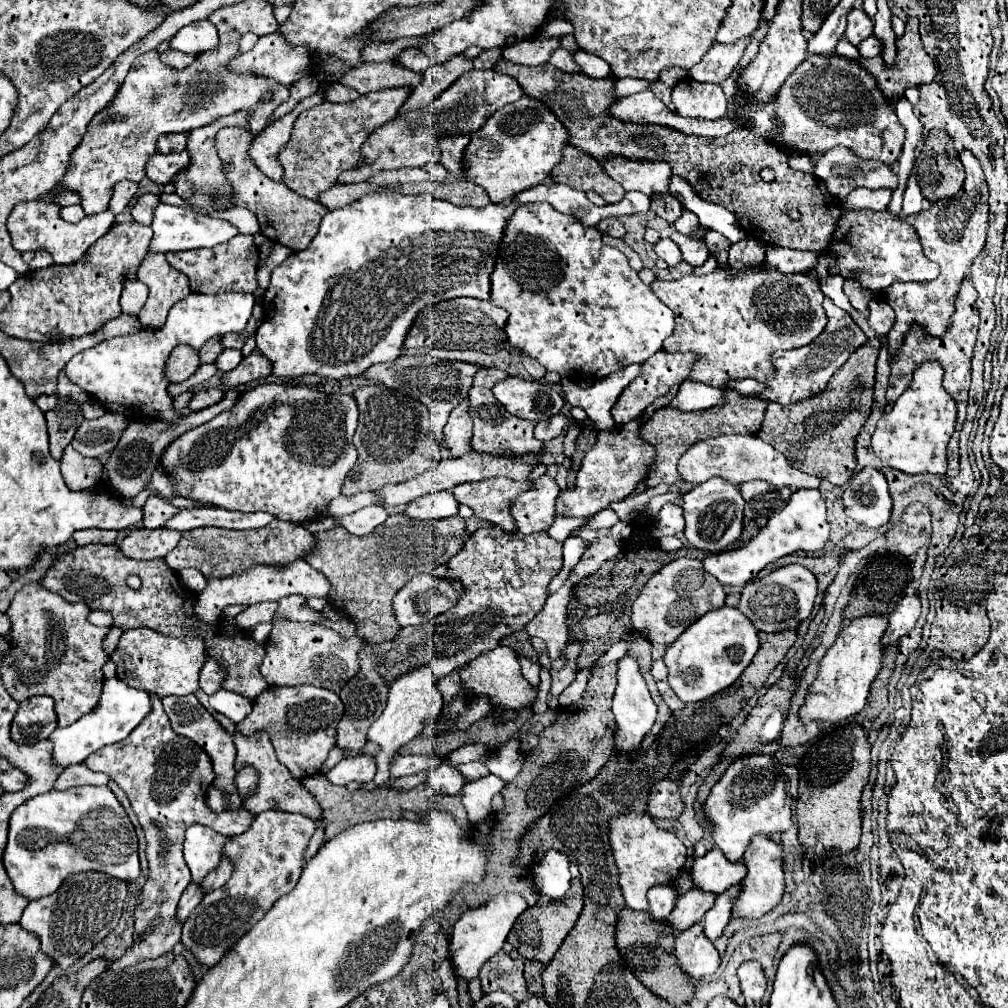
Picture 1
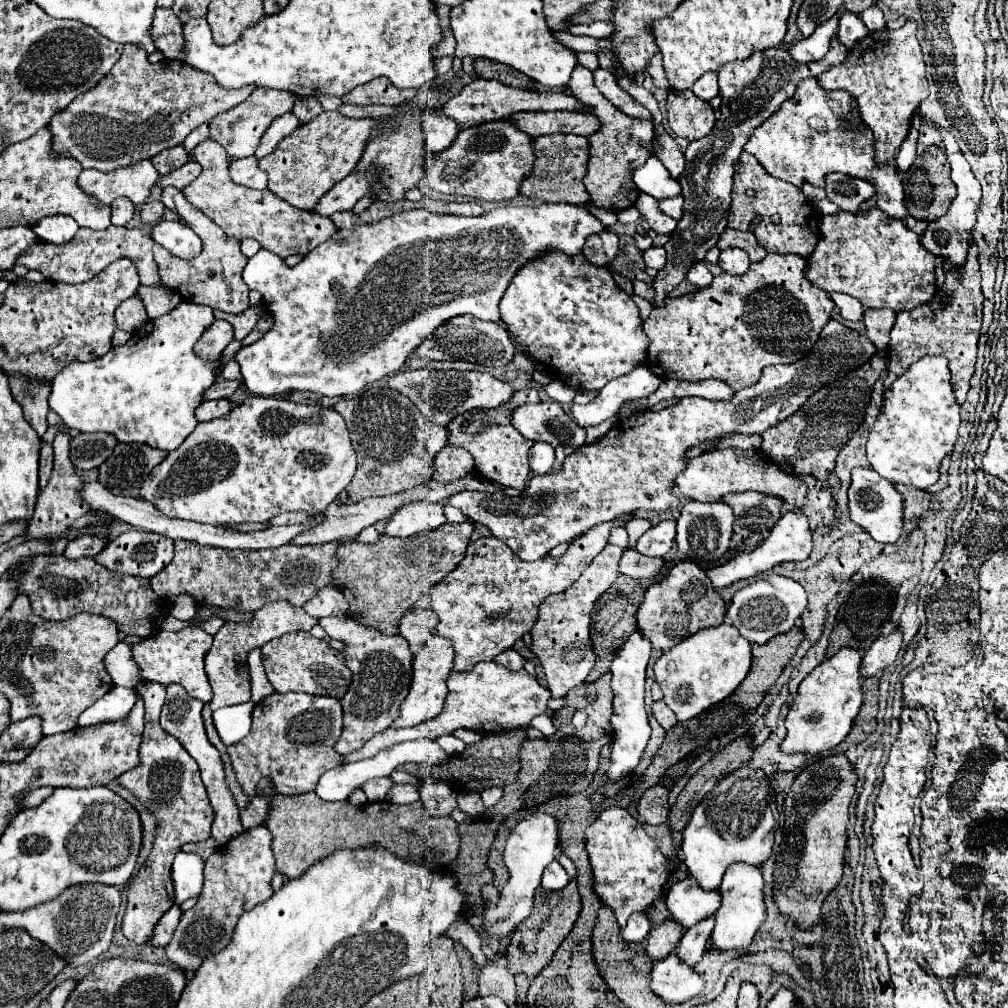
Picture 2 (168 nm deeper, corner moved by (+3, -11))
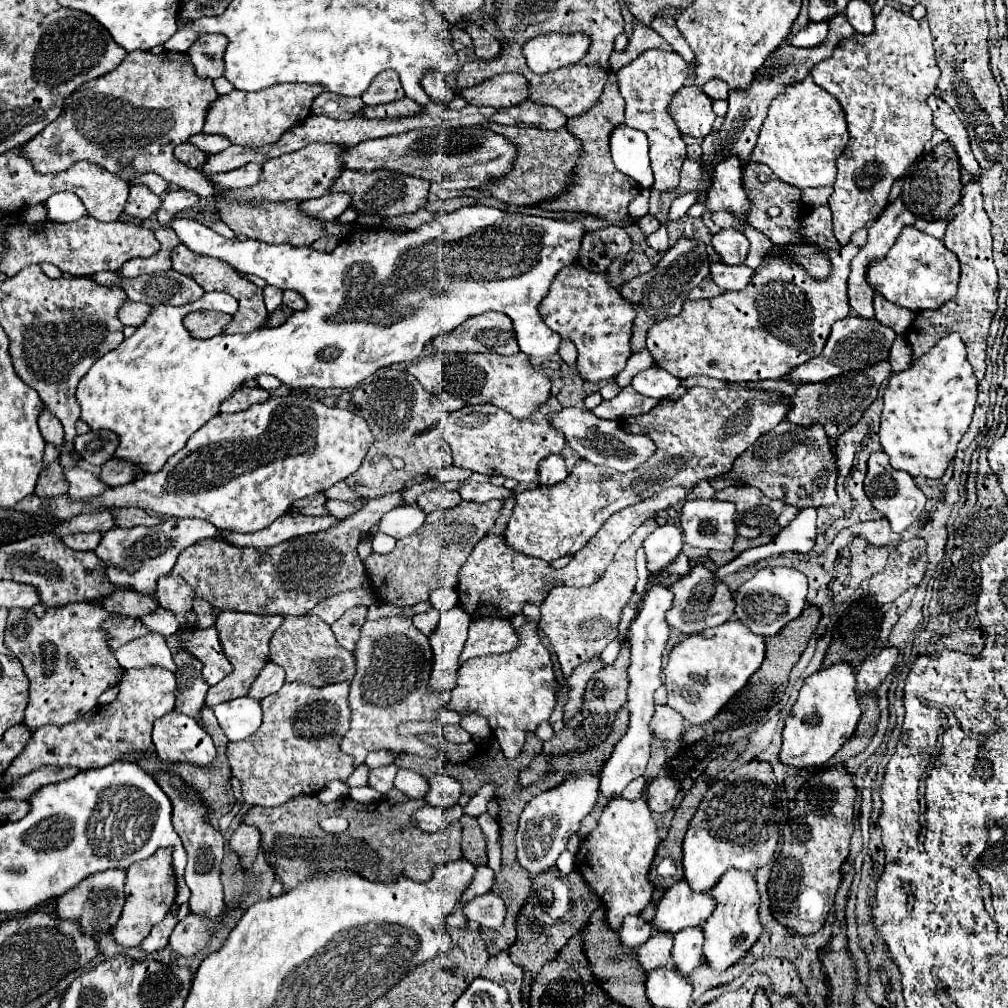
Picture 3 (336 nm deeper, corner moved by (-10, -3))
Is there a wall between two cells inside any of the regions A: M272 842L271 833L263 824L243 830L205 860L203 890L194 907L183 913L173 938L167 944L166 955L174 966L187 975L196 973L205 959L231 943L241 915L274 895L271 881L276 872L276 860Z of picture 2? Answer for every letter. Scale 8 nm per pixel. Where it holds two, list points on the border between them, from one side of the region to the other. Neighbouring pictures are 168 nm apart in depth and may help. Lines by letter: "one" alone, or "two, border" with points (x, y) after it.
A: one

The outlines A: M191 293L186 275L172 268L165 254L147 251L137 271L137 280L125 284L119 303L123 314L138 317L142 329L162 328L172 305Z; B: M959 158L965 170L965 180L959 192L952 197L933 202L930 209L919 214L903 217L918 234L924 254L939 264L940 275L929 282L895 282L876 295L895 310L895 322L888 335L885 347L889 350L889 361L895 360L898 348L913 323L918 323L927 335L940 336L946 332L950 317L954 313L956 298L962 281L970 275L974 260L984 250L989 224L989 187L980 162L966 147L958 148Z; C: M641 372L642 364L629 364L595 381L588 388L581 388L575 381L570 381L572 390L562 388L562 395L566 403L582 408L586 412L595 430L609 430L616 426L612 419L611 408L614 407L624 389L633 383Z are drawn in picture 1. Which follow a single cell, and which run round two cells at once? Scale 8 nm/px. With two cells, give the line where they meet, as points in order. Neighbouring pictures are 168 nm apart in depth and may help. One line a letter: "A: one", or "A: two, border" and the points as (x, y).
A: two, border (137, 279), (148, 289), (147, 299), (141, 307), (138, 316)
B: one
C: one

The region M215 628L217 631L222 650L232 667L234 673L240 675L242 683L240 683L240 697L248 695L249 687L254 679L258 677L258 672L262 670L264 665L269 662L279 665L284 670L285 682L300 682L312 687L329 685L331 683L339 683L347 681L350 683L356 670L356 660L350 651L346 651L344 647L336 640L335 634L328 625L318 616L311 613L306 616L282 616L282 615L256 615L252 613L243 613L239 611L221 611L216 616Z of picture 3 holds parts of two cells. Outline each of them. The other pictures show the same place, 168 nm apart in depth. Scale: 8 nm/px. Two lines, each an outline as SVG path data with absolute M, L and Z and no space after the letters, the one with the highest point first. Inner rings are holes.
M221 611L216 618L215 628L222 650L234 667L234 673L240 675L240 679L242 679L240 697L248 695L250 684L258 677L258 672L262 670L262 667L269 663L268 653L271 636L280 627L285 616L262 616L239 611Z
M311 613L301 617L285 616L271 636L268 653L269 662L284 670L285 682L300 682L317 687L352 681L356 670L355 657L340 646L330 626Z

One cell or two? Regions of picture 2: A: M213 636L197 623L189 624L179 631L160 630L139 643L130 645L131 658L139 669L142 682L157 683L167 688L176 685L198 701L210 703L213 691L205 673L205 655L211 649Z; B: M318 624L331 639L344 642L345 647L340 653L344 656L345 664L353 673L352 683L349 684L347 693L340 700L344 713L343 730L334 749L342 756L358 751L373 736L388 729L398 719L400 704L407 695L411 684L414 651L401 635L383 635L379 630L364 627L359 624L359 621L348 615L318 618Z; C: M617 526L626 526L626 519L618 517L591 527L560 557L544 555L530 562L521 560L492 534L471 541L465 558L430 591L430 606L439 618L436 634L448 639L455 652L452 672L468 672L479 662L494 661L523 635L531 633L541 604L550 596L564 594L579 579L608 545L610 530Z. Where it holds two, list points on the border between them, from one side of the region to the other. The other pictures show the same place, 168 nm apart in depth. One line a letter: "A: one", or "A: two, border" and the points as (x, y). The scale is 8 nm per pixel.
A: one
B: one
C: one

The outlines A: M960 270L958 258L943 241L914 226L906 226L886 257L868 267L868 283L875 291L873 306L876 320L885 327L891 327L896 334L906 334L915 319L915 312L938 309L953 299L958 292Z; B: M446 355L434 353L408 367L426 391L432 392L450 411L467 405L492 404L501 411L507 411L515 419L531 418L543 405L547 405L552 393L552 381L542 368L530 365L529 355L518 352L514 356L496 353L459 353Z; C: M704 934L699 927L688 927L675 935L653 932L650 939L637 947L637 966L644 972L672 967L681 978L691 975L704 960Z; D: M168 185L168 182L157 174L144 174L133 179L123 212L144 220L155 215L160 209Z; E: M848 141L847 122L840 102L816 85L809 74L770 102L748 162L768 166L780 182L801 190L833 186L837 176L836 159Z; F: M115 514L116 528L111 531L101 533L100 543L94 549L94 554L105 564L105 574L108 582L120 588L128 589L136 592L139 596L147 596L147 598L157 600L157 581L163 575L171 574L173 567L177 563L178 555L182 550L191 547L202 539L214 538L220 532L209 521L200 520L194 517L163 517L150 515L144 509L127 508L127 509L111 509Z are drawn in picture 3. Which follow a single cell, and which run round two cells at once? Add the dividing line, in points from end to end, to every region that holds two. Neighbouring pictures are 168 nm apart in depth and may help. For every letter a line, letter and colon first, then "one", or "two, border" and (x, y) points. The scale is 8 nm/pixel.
A: two, border (875, 292), (877, 291), (890, 301), (896, 302), (914, 312)
B: one
C: two, border (673, 935), (670, 950), (672, 966)
D: two, border (130, 183), (143, 183), (161, 198)
E: one
F: two, border (165, 517), (162, 522), (152, 526), (116, 526)

